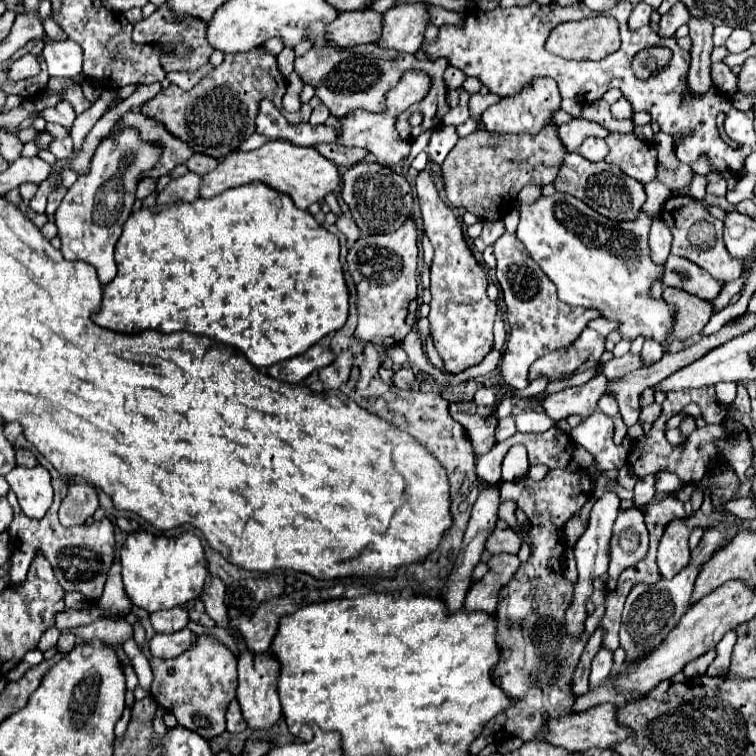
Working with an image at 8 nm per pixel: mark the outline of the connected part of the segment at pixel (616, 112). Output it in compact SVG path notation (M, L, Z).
M620 97L620 99L612 105L612 115L614 115L616 119L632 119L634 111L632 111L632 105L628 103L628 99Z

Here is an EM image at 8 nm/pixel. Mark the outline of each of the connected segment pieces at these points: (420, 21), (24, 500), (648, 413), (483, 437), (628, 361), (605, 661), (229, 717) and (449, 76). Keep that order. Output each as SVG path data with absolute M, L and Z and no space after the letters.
M404 3L382 17L382 35L376 41L382 49L416 53L424 43L424 29L430 23L426 3Z
M40 465L32 469L14 467L6 475L6 481L10 489L16 493L22 511L32 519L42 519L48 507L52 505L50 473Z
M652 403L648 407L642 407L642 411L640 411L640 423L644 423L644 421L654 423L660 417L660 413L662 413L662 407L658 403Z
M462 401L462 403L450 403L450 411L454 415L454 419L466 429L476 455L486 453L494 443L496 443L496 425L498 425L498 417L496 415L488 415L482 417L478 411L480 407L474 401Z
M626 353L624 357L614 357L610 359L608 363L602 365L602 373L608 377L608 379L616 379L616 377L624 377L626 373L634 371L634 369L640 369L644 367L644 361L642 361L642 355L634 355L634 353Z
M602 647L598 653L596 653L596 657L592 659L592 673L590 673L590 687L598 687L598 685L602 685L606 679L608 679L608 675L610 675L610 671L612 671L612 651L610 649L606 649L606 647Z
M232 701L226 711L226 731L234 735L234 733L242 733L244 729L246 729L246 723L244 723L244 717L240 715L240 707L236 701Z
M448 65L446 73L444 73L444 81L446 81L448 89L458 89L458 87L464 83L464 79L466 79L466 75L464 75L460 69Z

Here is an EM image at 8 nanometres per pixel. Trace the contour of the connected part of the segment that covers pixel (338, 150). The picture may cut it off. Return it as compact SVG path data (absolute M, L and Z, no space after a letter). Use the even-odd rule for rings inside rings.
M318 143L314 145L314 149L324 155L326 159L330 159L332 163L336 163L338 167L352 167L354 163L358 163L360 159L366 157L366 151L364 149L358 149L358 147L346 147L342 143Z

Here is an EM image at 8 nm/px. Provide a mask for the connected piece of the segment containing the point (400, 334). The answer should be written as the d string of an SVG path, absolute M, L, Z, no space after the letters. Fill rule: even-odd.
M414 217L400 229L386 235L362 235L348 251L348 271L358 287L358 327L356 337L384 347L400 343L410 327L406 325L408 303L416 299L418 233Z

